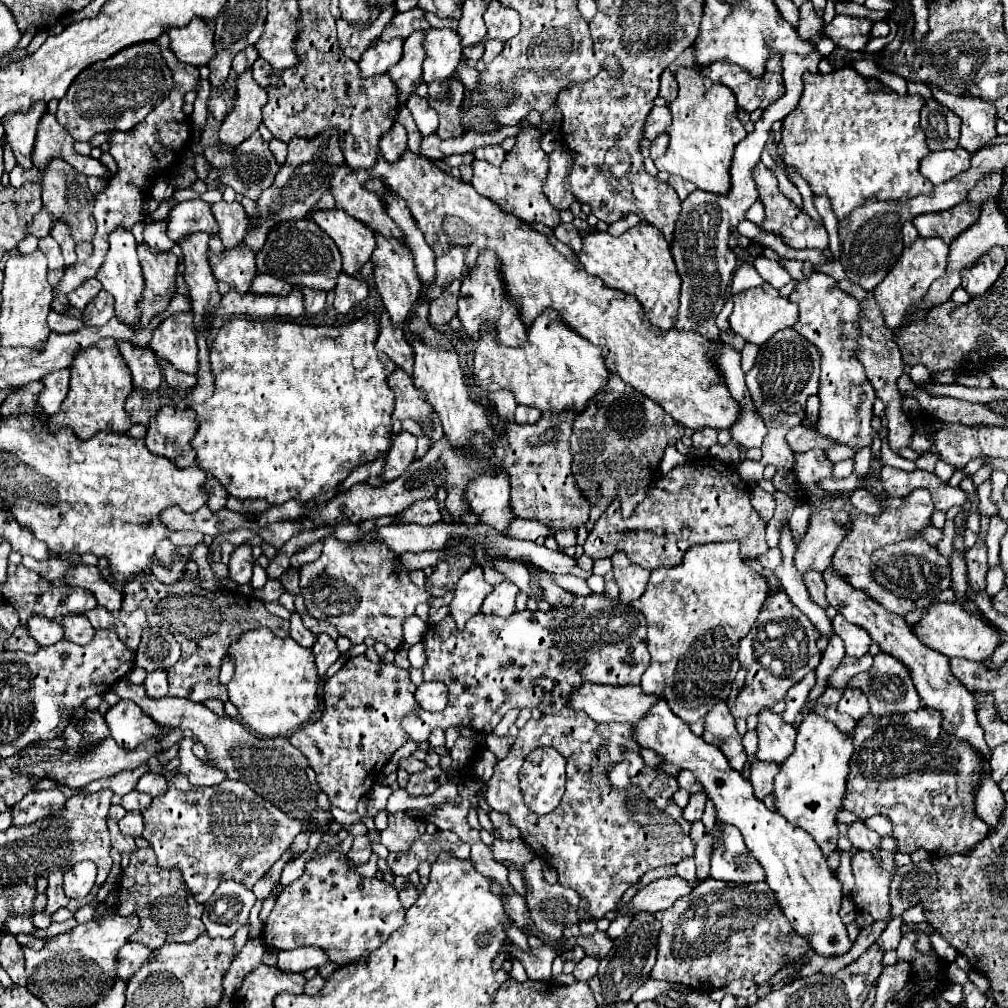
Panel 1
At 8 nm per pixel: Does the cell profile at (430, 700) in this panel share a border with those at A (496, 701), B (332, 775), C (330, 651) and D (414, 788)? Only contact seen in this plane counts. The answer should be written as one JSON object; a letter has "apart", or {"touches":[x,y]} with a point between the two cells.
{"A":{"touches":[447,696]},"B":{"touches":[415,698]},"C":"apart","D":"apart"}

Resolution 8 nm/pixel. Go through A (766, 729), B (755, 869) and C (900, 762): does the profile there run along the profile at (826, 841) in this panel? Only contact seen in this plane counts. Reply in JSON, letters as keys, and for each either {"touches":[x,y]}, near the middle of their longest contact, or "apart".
{"A":{"touches":[794,747]},"B":"apart","C":{"touches":[849,771]}}

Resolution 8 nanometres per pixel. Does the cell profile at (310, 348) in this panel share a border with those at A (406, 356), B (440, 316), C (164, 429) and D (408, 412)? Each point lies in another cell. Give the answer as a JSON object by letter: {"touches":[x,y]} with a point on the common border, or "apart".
{"A":{"touches":[381,350]},"B":"apart","C":{"touches":[192,439]},"D":{"touches":[393,394]}}

